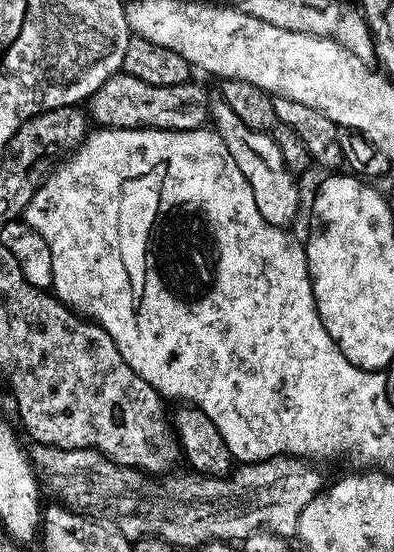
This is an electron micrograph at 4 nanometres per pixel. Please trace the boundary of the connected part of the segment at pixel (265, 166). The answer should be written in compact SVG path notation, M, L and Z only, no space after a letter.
M221 97L218 103L211 107L211 123L217 135L223 137L223 145L227 145L227 153L235 157L235 165L239 165L239 173L247 177L247 185L255 193L255 203L259 211L269 223L276 227L288 228L289 222L297 215L297 206L301 203L301 195L297 192L297 183L294 172L283 161L283 153L279 153L279 145L274 141L272 134L264 130L251 129L235 113L229 100Z

